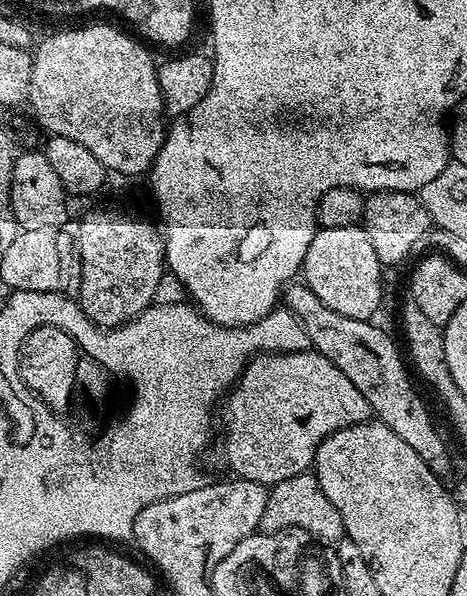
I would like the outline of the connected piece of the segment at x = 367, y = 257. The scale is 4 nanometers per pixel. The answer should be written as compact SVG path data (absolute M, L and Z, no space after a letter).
M360 224L351 227L318 228L311 239L311 247L307 247L307 255L301 264L300 276L303 284L311 287L315 295L319 295L319 303L327 303L331 311L344 317L368 321L372 312L381 305L381 270L383 266L379 255L375 255L375 247L371 247L371 239L367 239L367 231Z

